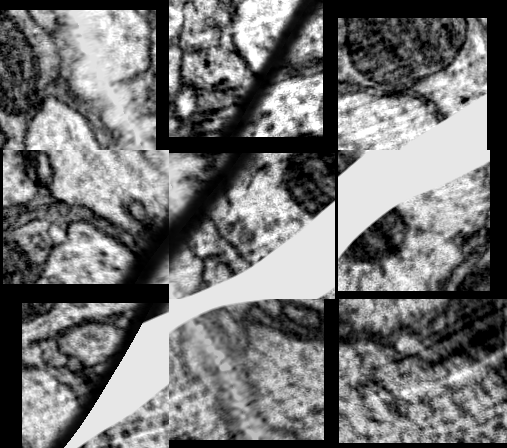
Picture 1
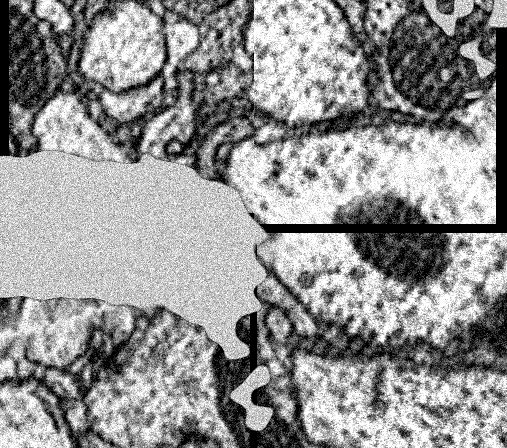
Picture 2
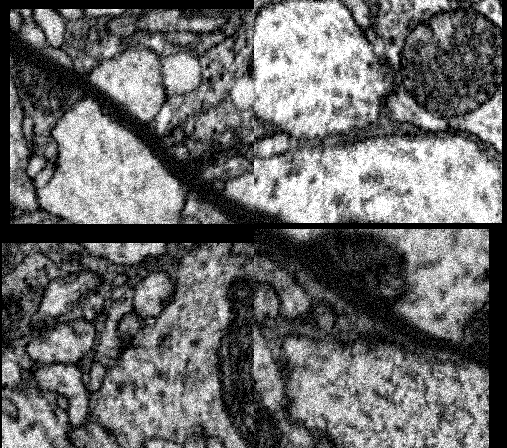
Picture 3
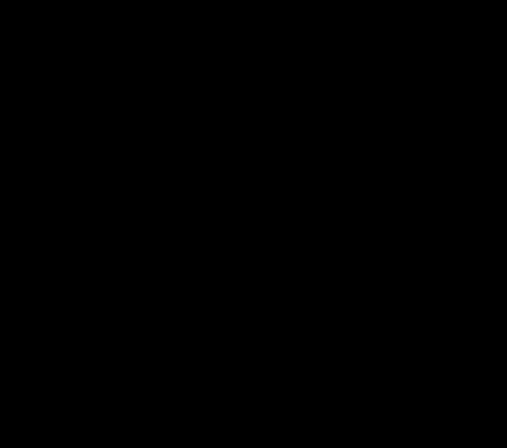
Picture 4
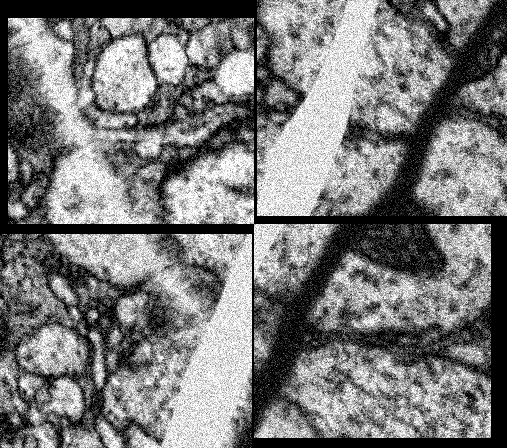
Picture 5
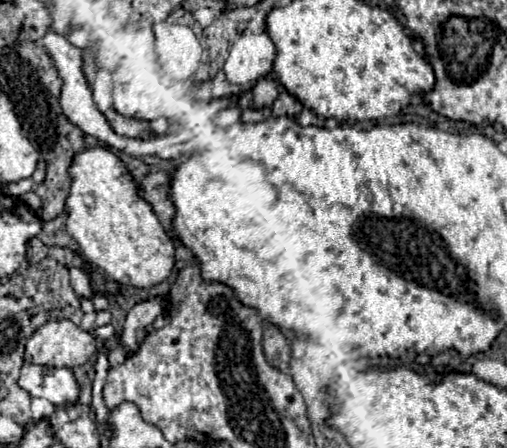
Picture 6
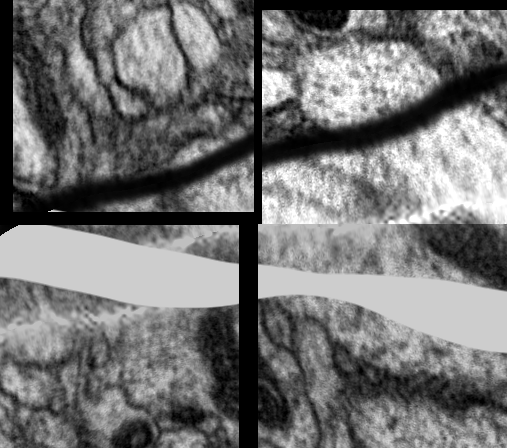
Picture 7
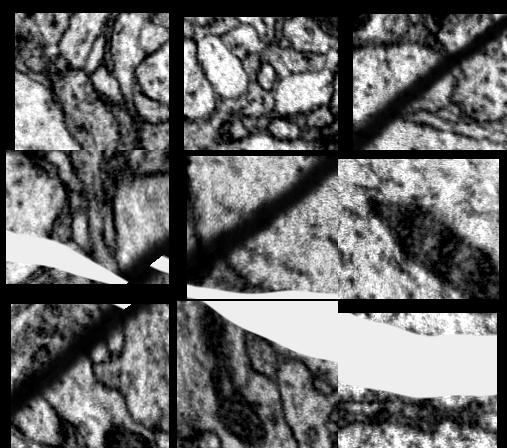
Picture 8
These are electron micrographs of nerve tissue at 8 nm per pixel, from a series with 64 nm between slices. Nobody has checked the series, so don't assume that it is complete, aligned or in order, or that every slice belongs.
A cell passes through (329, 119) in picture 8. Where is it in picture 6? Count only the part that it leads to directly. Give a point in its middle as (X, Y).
(266, 93)

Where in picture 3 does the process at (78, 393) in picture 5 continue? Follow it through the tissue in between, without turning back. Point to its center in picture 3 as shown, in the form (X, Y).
(64, 379)

